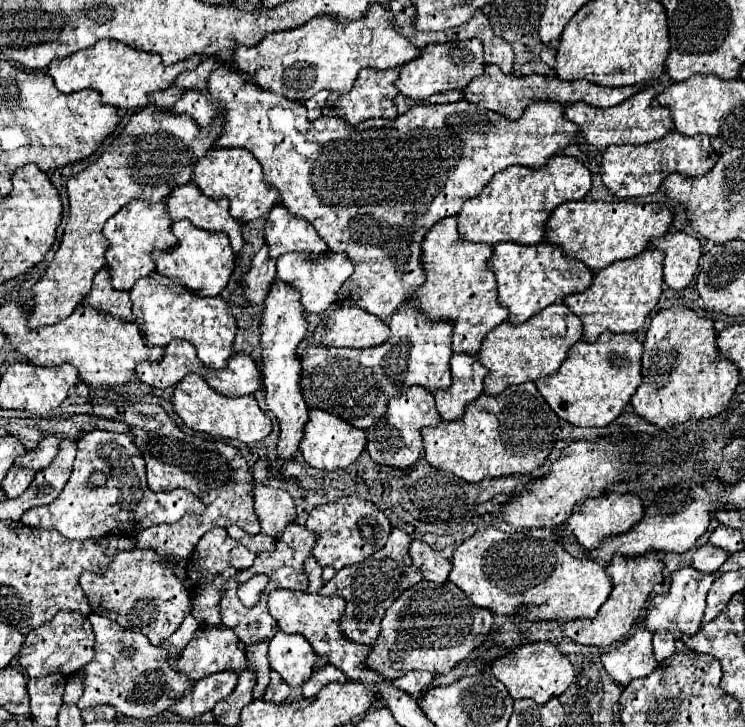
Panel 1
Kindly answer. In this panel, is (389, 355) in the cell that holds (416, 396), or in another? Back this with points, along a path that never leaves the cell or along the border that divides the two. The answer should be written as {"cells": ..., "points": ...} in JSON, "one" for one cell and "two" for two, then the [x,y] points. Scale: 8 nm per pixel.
{"cells":"two","points":[[377,425],[379,420],[386,416],[390,399],[405,393],[410,387],[425,387],[431,394],[434,394]]}

